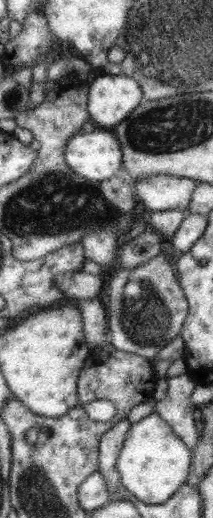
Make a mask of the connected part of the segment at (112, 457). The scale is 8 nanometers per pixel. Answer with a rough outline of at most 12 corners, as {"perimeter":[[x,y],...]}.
{"perimeter":[[119,420],[98,443],[98,474],[110,501],[120,501],[116,459],[129,422]]}

